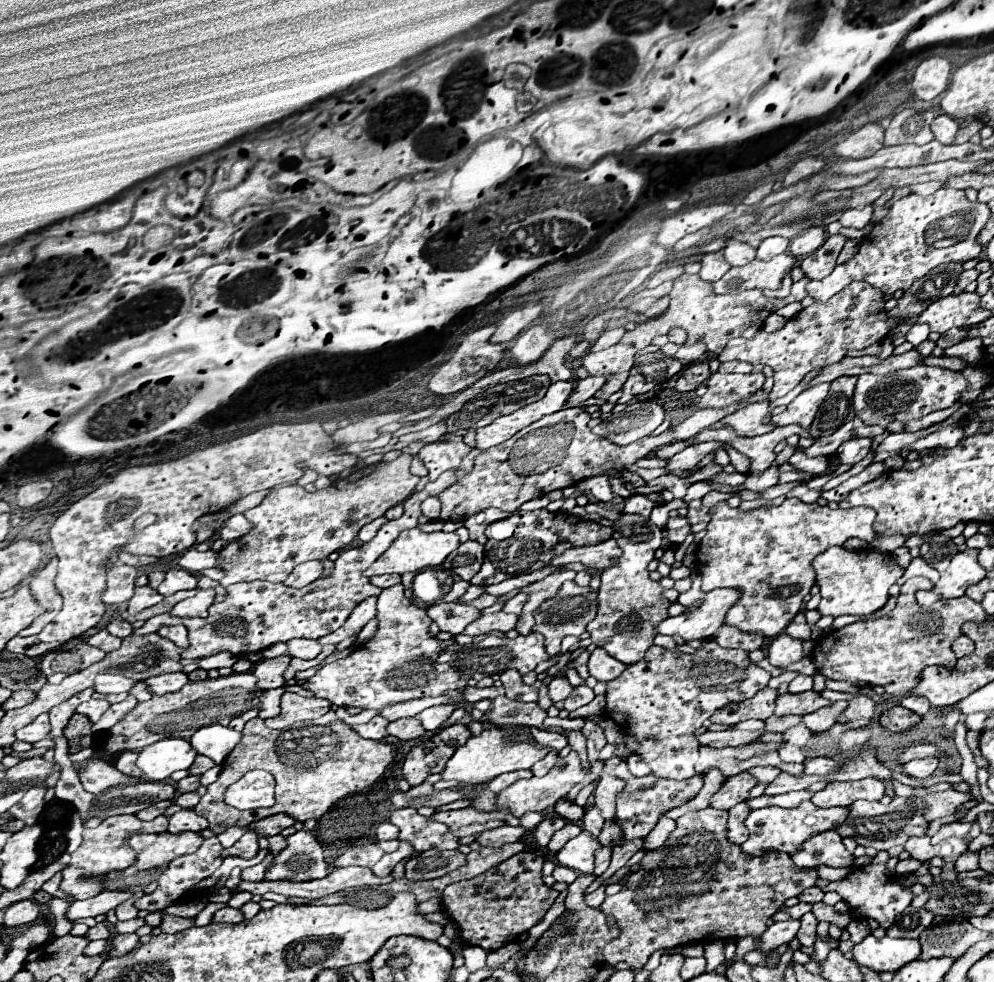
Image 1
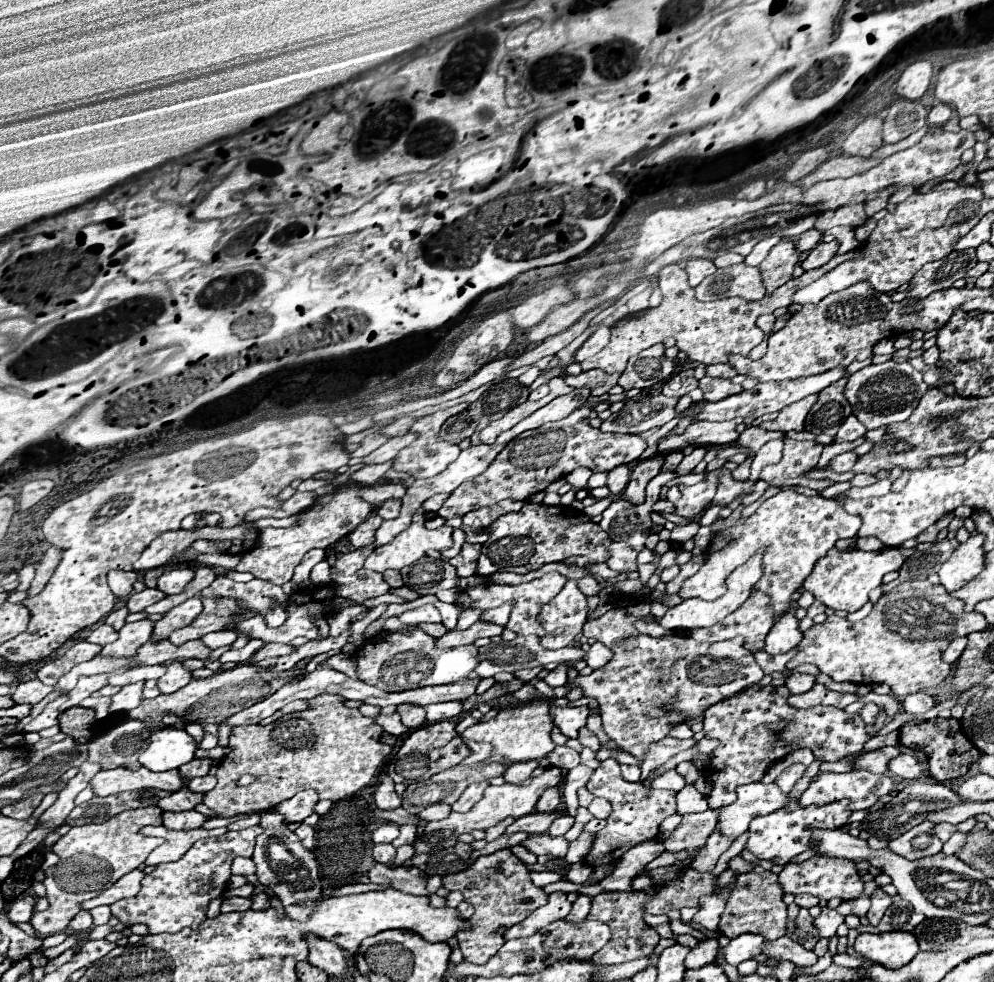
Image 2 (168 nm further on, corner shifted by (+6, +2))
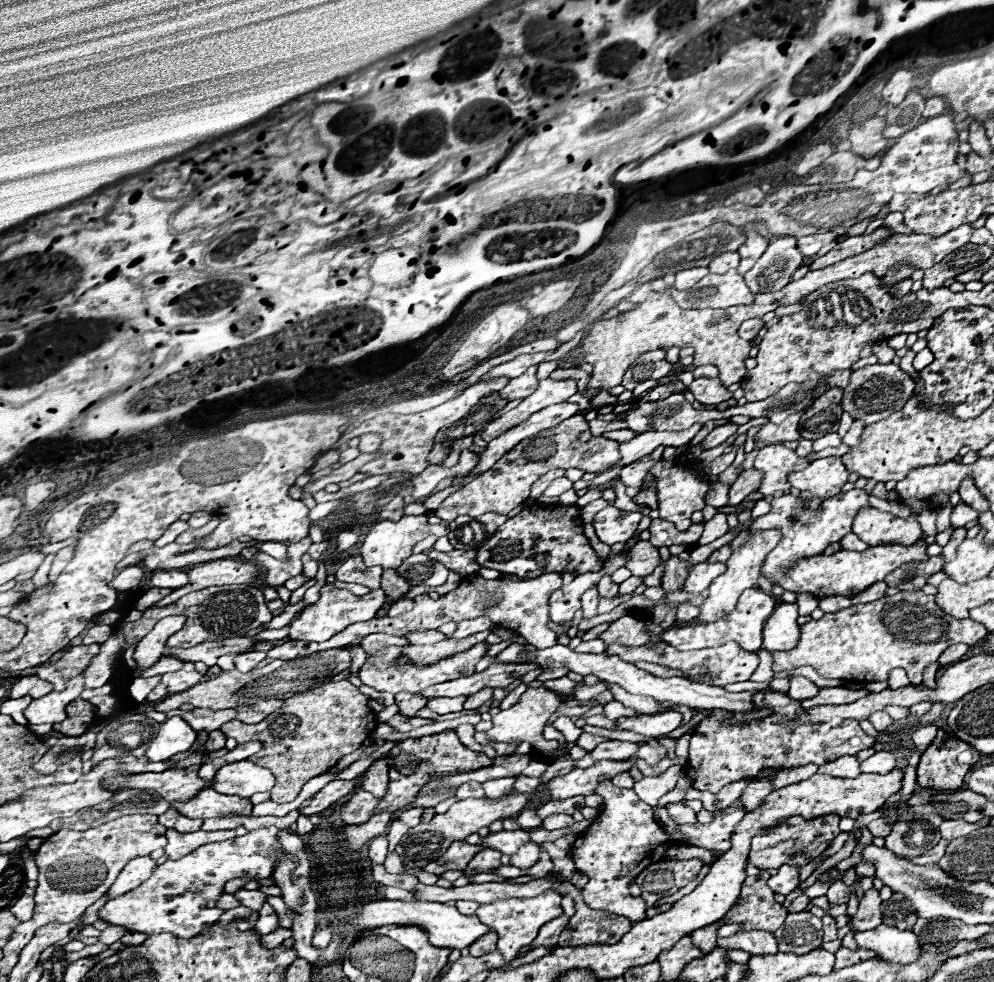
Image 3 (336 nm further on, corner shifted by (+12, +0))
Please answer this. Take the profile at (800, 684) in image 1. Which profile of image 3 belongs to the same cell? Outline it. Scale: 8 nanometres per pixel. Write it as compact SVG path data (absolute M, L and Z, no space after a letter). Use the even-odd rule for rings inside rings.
M792 677L790 679L790 691L788 691L788 695L792 699L802 701L802 699L808 699L808 697L816 695L816 691L818 691L818 687L810 679L806 679L806 677Z

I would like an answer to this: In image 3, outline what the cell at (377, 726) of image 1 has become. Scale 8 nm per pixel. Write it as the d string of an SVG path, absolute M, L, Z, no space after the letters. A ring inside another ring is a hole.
M394 715L392 719L388 719L388 725L394 729L394 731L400 731L400 733L406 733L406 731L412 731L420 725L426 725L426 723L432 723L428 719L420 719L420 717L404 717L404 715Z

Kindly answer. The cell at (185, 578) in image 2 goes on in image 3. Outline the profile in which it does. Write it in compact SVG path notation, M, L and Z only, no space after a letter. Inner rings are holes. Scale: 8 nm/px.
M154 571L152 573L152 585L154 587L168 587L168 589L180 589L188 583L186 571Z

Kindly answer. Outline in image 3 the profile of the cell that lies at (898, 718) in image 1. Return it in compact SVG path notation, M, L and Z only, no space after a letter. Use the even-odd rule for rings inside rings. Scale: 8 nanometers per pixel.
M938 729L934 741L922 753L918 763L918 783L920 787L930 787L938 791L956 791L964 785L964 775L970 767L964 767L956 761L958 753L972 749L968 743L958 737Z

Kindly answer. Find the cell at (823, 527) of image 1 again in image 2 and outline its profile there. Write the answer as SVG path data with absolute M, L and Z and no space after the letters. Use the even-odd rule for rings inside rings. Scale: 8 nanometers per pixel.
M780 489L774 497L762 501L758 511L746 519L746 523L736 523L732 527L724 527L722 521L716 521L712 527L716 535L708 549L708 561L702 569L682 583L678 595L682 599L700 598L713 601L726 591L726 577L742 565L748 557L752 557L760 547L766 547L764 563L762 563L762 579L756 583L760 591L764 591L772 599L772 609L776 615L786 613L790 605L790 595L802 585L802 581L810 575L814 563L834 547L838 539L856 537L862 521L856 515L846 513L846 509L836 503L836 499L824 499L822 495L806 497L796 493L794 489Z

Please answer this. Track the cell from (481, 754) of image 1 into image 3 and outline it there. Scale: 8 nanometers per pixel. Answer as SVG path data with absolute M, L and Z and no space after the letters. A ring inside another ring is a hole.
M530 687L514 707L510 707L506 711L498 711L492 717L492 729L486 731L486 735L492 743L522 743L522 741L526 741L532 745L534 753L550 755L558 749L558 741L546 741L542 737L542 729L548 723L550 715L558 709L560 703L562 703L562 699L554 691L548 691L546 687L540 687L540 689Z

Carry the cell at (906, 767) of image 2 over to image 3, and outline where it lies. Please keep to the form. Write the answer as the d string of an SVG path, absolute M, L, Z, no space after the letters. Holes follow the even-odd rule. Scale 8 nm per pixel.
M876 751L860 765L862 773L890 773L894 767L896 767L896 757L892 751Z

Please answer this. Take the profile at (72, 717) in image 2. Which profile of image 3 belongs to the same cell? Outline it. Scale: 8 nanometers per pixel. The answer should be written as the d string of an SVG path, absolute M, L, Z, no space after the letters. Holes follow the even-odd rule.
M74 699L66 707L66 713L68 713L68 717L62 723L54 725L54 731L68 735L68 737L80 737L94 723L96 707L92 707L92 703L88 703L84 699Z

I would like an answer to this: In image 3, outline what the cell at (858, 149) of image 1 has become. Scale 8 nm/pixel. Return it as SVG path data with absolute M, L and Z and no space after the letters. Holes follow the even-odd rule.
M870 117L864 123L852 127L848 137L852 153L866 159L882 153L888 147L888 141L882 137L882 129L884 129L884 117Z

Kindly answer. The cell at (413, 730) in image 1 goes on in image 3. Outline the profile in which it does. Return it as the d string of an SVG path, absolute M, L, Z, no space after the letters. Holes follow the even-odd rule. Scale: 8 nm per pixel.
M398 693L396 695L396 705L400 707L400 713L406 717L414 717L422 707L426 707L426 699L416 693Z

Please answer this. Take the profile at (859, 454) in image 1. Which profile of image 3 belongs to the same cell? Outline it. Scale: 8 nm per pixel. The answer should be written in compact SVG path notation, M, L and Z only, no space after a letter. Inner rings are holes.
M826 457L812 461L806 469L788 475L788 483L802 491L802 499L816 507L820 501L838 495L840 487L846 483L848 471L840 457Z

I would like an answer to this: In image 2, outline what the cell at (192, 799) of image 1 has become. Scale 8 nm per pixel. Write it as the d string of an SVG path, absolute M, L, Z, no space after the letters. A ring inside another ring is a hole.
M204 775L204 777L196 777L188 781L188 789L194 793L208 793L212 791L216 785L216 777L214 775Z

